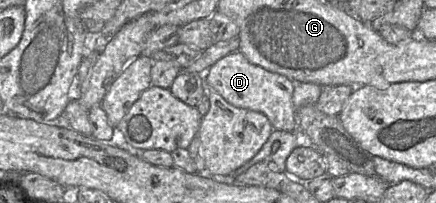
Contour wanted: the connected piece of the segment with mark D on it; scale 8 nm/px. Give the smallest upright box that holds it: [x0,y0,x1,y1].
[204,52,297,131]

